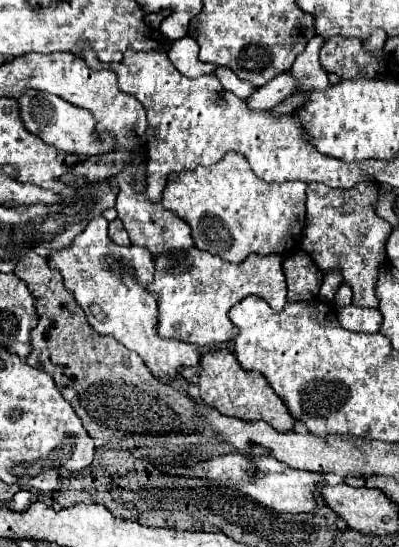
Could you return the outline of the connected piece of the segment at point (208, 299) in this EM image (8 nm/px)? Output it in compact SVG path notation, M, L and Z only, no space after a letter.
M197 247L179 251L171 257L157 257L155 279L147 289L159 295L159 335L201 347L233 341L239 331L229 321L227 313L247 295L265 299L275 311L285 307L285 277L281 263L283 255L259 257L251 253L243 263L235 265L207 251L199 251Z

